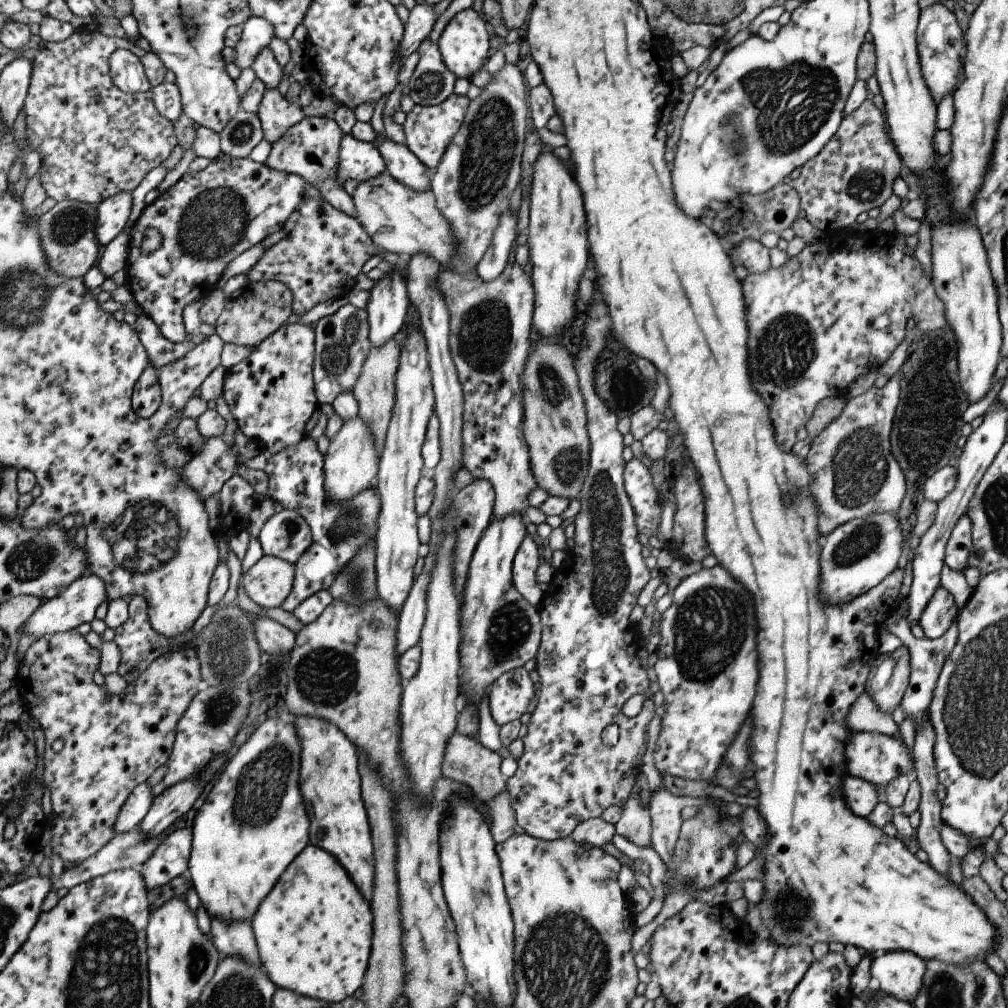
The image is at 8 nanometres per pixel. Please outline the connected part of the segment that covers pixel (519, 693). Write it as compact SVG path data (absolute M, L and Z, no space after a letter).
M524 667L503 673L490 684L488 709L497 726L518 719L533 698L533 683Z

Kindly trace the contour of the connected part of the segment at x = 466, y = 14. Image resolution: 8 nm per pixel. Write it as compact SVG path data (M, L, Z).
M471 7L456 13L445 24L435 43L438 46L443 64L456 78L466 78L468 80L473 72L482 68L489 48L489 32L491 31L487 22L481 19L481 16Z

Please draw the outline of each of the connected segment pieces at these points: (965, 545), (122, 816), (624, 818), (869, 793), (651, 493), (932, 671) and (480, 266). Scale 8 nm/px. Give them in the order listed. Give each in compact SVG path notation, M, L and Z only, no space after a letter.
M963 513L955 523L944 548L944 564L951 570L961 571L970 563L972 540L970 520Z
M146 782L135 786L120 808L113 827L114 832L124 833L137 829L145 813L149 810L153 797L151 787Z
M635 782L630 797L621 808L620 819L614 824L614 832L637 846L650 846L650 814L648 813L648 807L641 808L641 806L639 806L639 798L637 798L635 793Z
M849 776L843 780L841 790L849 810L860 817L866 817L882 799L880 790L869 784L869 781L849 778Z
M633 457L624 463L622 483L634 512L637 532L650 537L657 532L661 508L647 467Z
M893 614L889 617L881 629L885 627L890 633L893 633L899 641L908 648L910 654L910 675L908 676L908 685L904 690L902 699L900 700L900 707L903 710L904 716L911 716L914 720L915 729L924 721L924 716L927 715L928 706L932 697L932 690L935 686L938 674L940 673L941 666L945 662L945 658L956 641L957 627L955 624L955 617L949 628L936 639L917 639L909 632L909 624L907 620Z
M509 208L498 218L498 225L493 231L489 246L476 266L475 273L482 281L493 280L509 264L507 256L509 250L514 248L513 242L518 235L515 232L516 222L516 216L511 215Z

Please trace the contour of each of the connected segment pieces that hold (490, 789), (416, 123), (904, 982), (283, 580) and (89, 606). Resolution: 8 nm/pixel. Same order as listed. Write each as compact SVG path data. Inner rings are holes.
M455 730L449 736L444 748L441 774L445 778L465 784L475 798L485 803L505 787L506 778L499 773L500 762L501 757L495 751L483 747L477 738L462 735Z
M452 92L439 104L414 105L409 112L404 114L404 121L400 125L404 132L405 146L421 164L424 164L427 168L435 168L439 164L445 147L449 144L463 120L469 101L466 95L459 96Z
M886 952L870 964L872 985L909 1004L921 988L924 970L925 962L911 952Z
M263 555L240 576L239 584L257 606L275 608L291 592L293 579L294 564L271 555Z
M94 574L83 575L68 584L56 597L41 602L25 624L22 624L22 634L30 634L38 639L43 635L75 629L82 622L91 622L101 602L108 602L103 581Z

